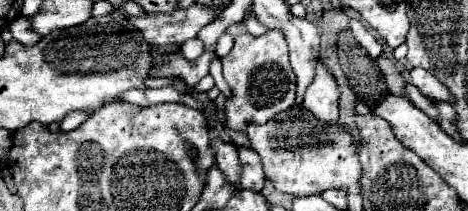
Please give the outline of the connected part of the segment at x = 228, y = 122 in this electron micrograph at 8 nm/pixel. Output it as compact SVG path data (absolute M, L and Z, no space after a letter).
M268 31L260 37L250 33L236 37L232 51L222 57L222 65L232 91L224 103L224 125L228 129L246 133L250 123L264 125L294 105L296 77L288 61L288 43L280 31Z

